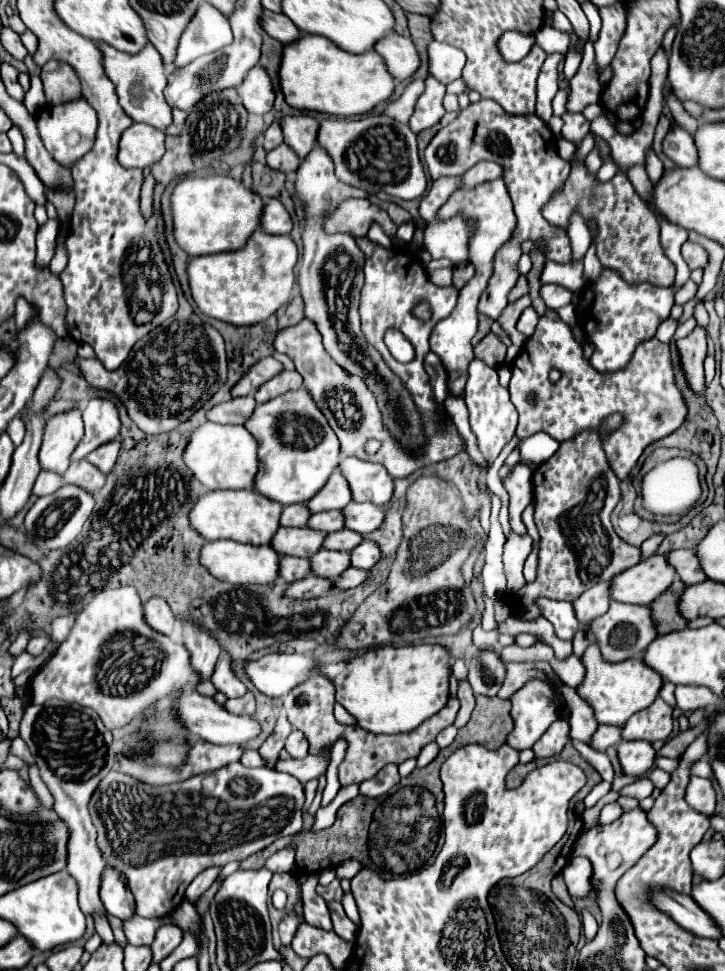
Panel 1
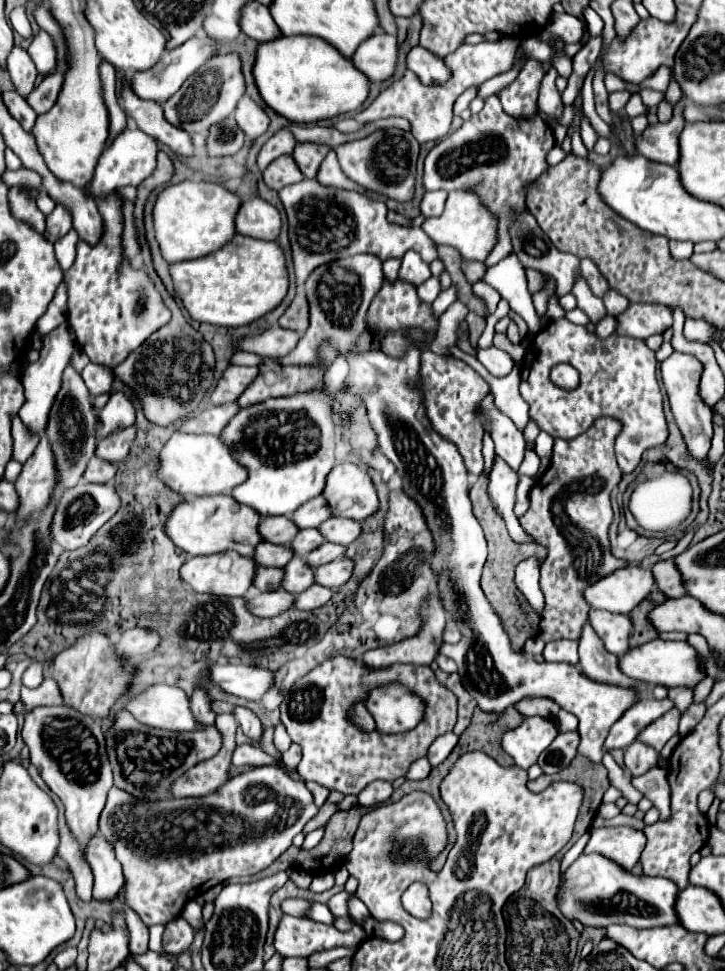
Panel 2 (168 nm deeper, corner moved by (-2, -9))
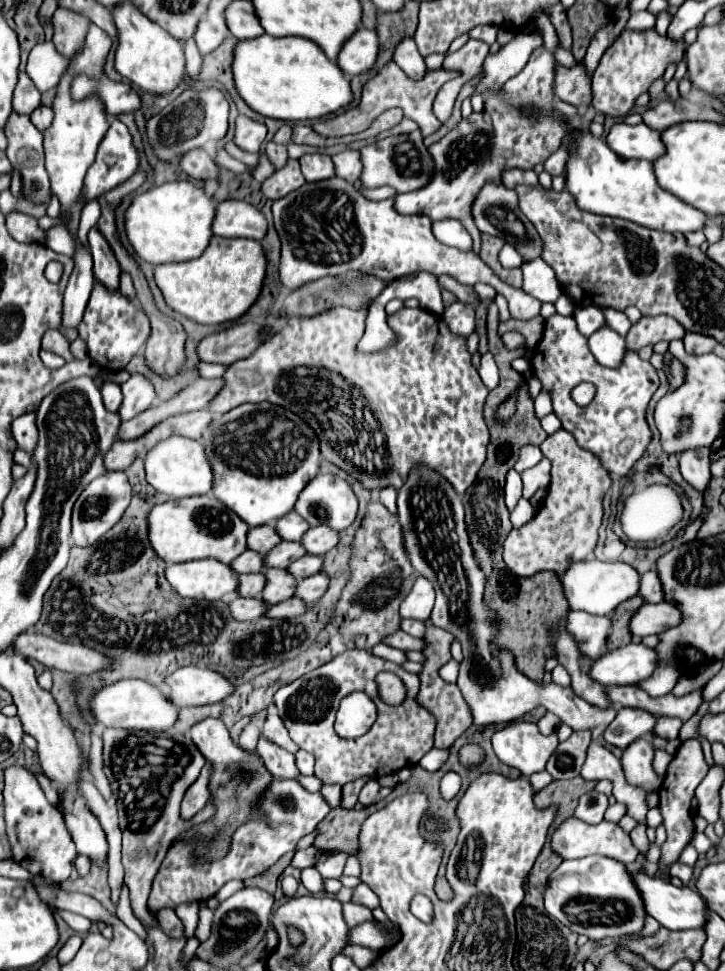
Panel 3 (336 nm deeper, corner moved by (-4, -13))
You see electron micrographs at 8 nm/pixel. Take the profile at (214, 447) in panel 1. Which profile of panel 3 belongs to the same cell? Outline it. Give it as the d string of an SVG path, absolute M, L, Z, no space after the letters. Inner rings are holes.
M171 435L169 439L159 441L151 451L147 451L143 463L145 463L147 483L155 491L159 491L171 499L181 499L181 497L189 497L189 495L205 495L213 487L213 471L209 467L203 445L199 441Z

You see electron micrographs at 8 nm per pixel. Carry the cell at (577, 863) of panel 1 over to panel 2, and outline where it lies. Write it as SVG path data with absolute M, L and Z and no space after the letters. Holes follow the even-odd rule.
M591 853L581 855L567 871L565 871L565 883L563 891L557 893L557 903L561 913L567 919L577 919L583 925L589 927L607 927L611 923L623 923L631 927L665 927L665 925L679 925L677 913L675 913L675 901L677 901L677 885L663 877L637 877L633 873L623 871L619 865L609 861L603 855Z

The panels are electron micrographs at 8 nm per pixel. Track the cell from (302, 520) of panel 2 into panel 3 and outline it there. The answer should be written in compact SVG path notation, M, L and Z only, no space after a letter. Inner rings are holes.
M287 513L273 523L273 529L279 533L283 541L299 541L303 533L309 529L309 525L297 513Z

